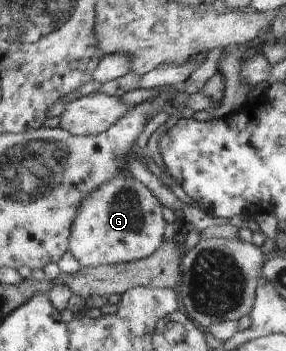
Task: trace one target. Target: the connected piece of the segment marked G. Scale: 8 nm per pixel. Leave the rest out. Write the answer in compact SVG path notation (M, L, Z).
M124 171L84 199L80 207L80 215L76 215L75 226L71 229L70 253L80 261L83 268L97 268L105 265L118 265L118 263L130 263L146 259L154 254L160 247L162 229L165 222L162 221L162 207L158 199L154 199L138 181L128 177L130 173Z

